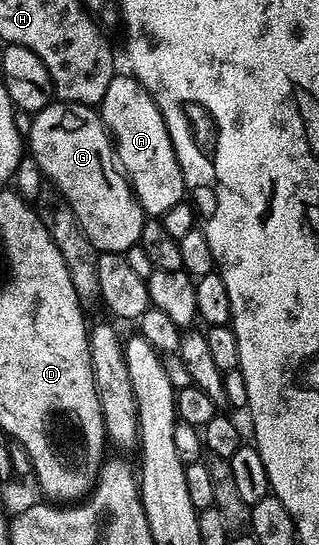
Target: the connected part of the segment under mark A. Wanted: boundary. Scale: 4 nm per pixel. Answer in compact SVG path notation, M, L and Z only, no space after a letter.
M114 75L111 86L107 86L107 94L103 94L101 99L99 119L115 145L116 159L146 217L159 218L164 212L171 210L171 206L186 199L185 179L167 126L151 94L138 82L136 76Z

